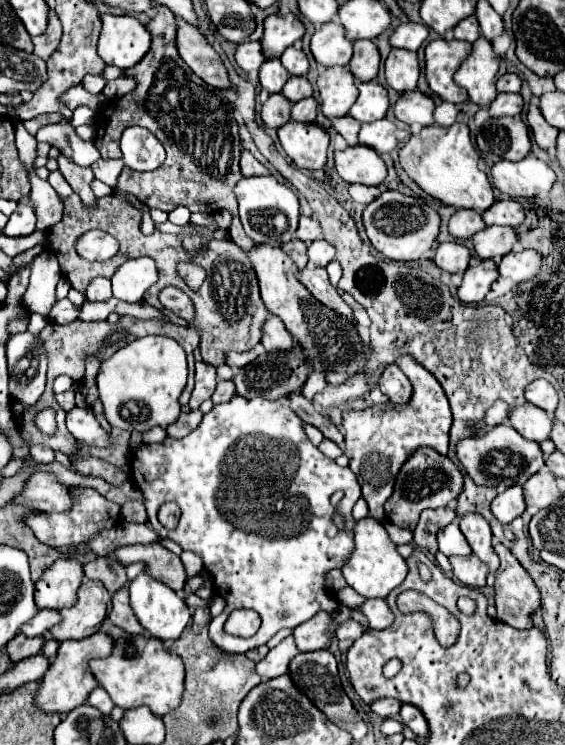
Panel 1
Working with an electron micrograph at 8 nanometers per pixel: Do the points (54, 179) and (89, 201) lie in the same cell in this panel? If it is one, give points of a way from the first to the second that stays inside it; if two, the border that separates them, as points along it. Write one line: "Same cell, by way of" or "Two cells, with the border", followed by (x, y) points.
Two cells, with the border (58, 170), (64, 176), (64, 179), (66, 179), (68, 185), (70, 185), (73, 192)

